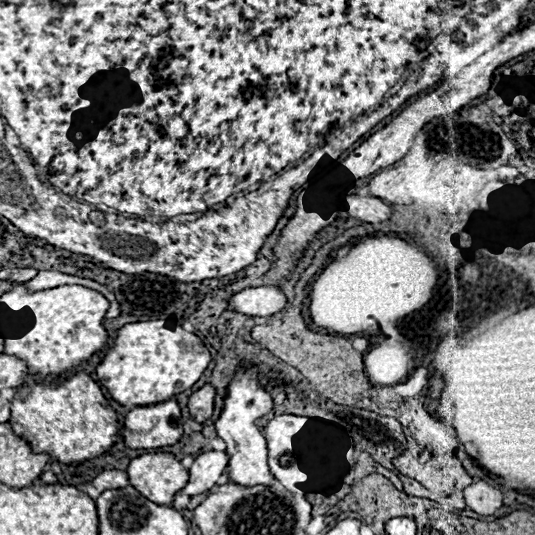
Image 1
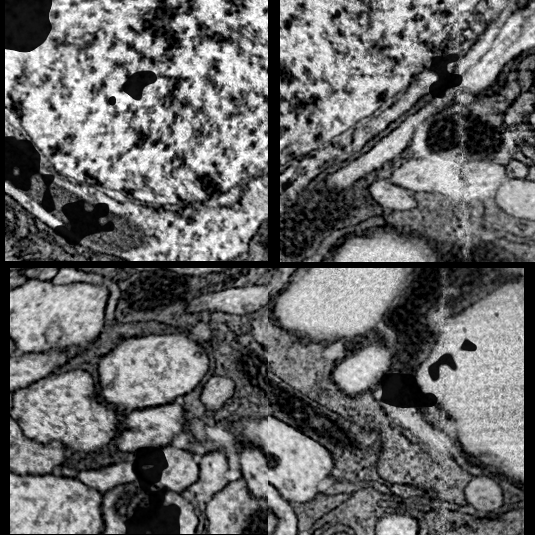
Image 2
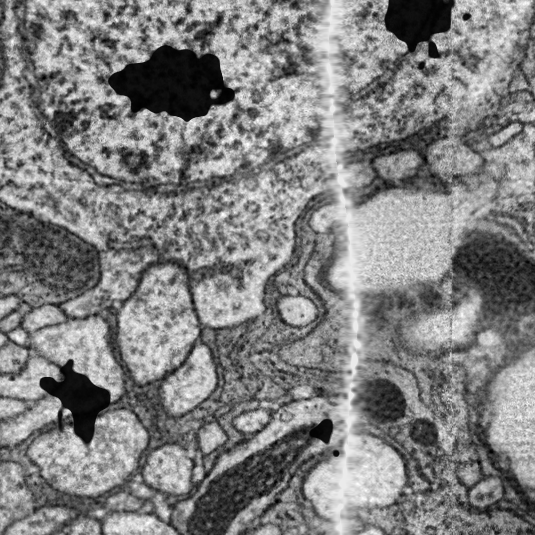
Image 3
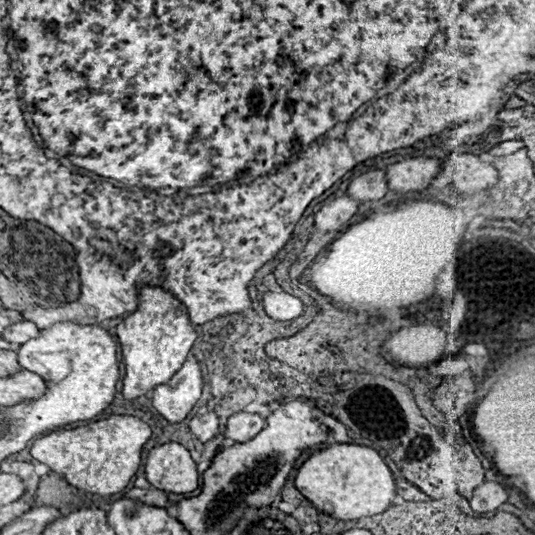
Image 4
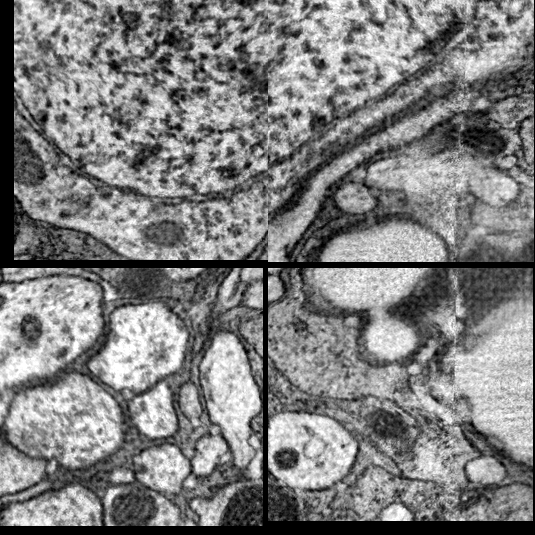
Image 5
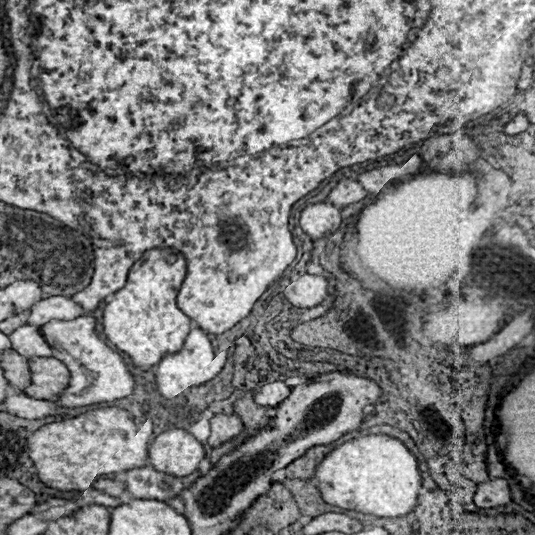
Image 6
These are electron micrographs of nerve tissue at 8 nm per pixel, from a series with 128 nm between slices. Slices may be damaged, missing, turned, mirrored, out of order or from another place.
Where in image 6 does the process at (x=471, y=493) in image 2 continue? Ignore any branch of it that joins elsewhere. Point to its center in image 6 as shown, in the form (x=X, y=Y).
(x=496, y=492)

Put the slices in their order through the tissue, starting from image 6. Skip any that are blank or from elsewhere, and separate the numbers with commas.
6, 3, 4, 5, 1, 2

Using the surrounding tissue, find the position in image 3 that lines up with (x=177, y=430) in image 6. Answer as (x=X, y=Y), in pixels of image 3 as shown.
(x=170, y=446)

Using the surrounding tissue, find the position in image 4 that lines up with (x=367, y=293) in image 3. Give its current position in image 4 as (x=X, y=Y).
(x=367, y=303)

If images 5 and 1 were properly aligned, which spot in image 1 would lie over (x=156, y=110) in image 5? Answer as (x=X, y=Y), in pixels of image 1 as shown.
(x=147, y=120)

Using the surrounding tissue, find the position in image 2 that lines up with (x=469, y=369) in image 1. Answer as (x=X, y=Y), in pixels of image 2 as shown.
(x=463, y=361)

